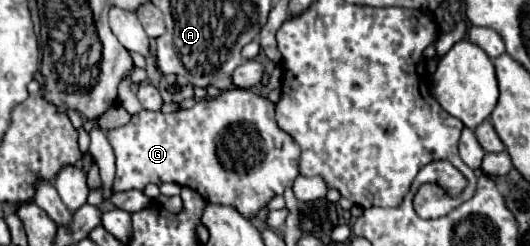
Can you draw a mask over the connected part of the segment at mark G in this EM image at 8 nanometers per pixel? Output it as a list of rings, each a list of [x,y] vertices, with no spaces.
[[[231,88],[231,90],[223,90],[217,98],[203,98],[203,100],[197,100],[193,108],[189,110],[175,110],[171,114],[165,114],[165,112],[151,112],[151,110],[141,110],[139,114],[135,114],[129,124],[121,126],[121,128],[115,128],[115,130],[109,130],[107,132],[107,138],[109,138],[109,144],[113,146],[115,150],[115,158],[117,158],[117,174],[115,174],[115,184],[113,184],[113,192],[125,192],[125,190],[133,190],[133,188],[139,188],[143,190],[149,182],[153,184],[163,184],[163,182],[175,182],[179,186],[187,186],[195,192],[199,192],[207,202],[213,202],[213,204],[229,204],[229,206],[235,206],[245,218],[255,218],[259,208],[263,208],[273,196],[277,194],[283,194],[285,188],[293,186],[293,180],[299,176],[299,146],[295,144],[295,140],[283,132],[277,122],[275,122],[275,106],[271,100],[267,98],[259,98],[257,92],[253,90],[245,90],[245,88]]]

